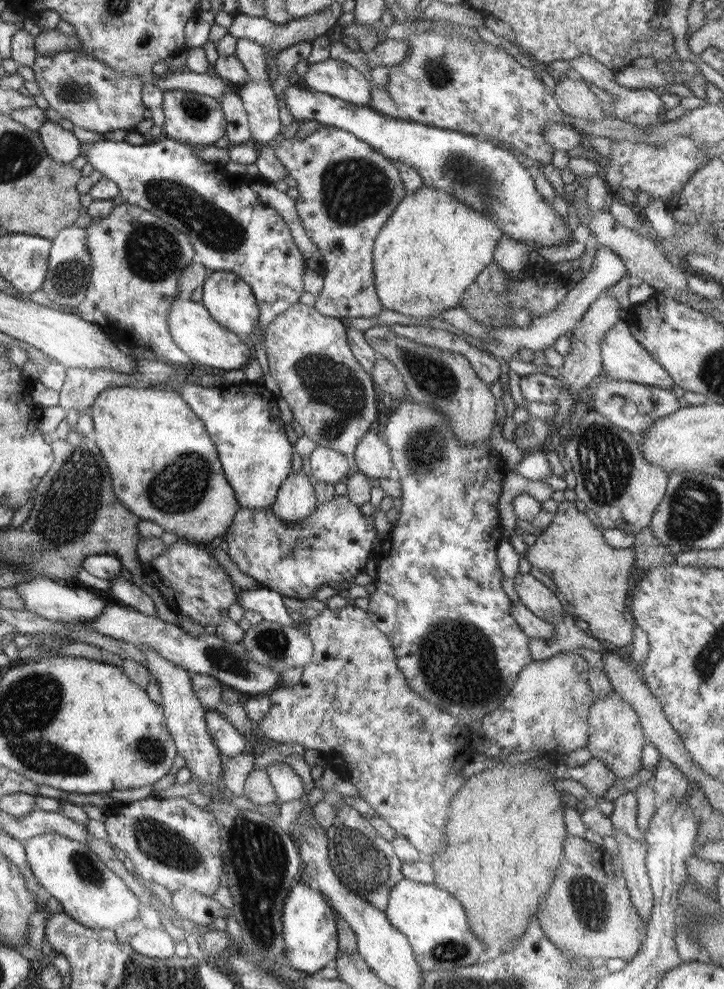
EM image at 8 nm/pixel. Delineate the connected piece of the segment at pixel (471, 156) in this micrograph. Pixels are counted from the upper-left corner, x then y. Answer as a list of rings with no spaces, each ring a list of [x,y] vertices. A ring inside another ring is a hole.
[[[296,83],[284,91],[283,100],[294,120],[316,120],[320,124],[347,130],[379,150],[392,163],[416,170],[422,177],[423,186],[443,190],[476,212],[485,214],[510,239],[521,243],[531,240],[544,249],[573,239],[567,222],[556,214],[536,188],[532,170],[523,166],[508,149],[498,147],[492,141],[478,140],[474,135],[460,131],[389,117],[367,106],[302,90]]]

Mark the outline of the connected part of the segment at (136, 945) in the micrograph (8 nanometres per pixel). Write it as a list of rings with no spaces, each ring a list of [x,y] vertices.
[[[165,929],[146,930],[134,936],[129,945],[138,953],[144,956],[157,959],[170,958],[174,953],[174,940],[168,935]]]

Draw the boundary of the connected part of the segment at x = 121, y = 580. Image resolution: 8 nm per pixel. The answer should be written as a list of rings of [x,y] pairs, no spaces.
[[[122,575],[112,578],[110,582],[110,594],[131,609],[143,612],[151,617],[157,616],[157,610],[151,596],[148,596],[139,586],[134,585],[130,580],[126,580]]]

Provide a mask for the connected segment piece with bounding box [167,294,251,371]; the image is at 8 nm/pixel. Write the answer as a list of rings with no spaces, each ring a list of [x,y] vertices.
[[[180,294],[172,302],[172,308],[168,310],[168,328],[173,341],[191,358],[198,366],[212,366],[222,370],[238,370],[251,358],[249,349],[237,334],[220,326],[201,302],[192,302],[188,295]]]

